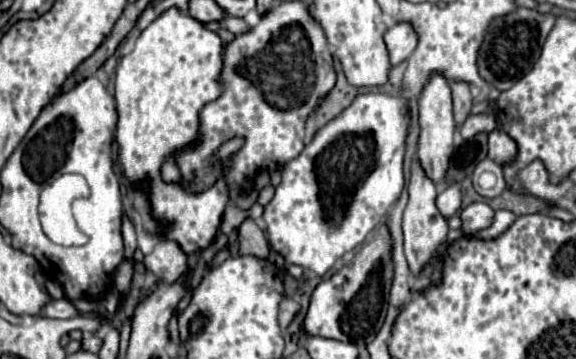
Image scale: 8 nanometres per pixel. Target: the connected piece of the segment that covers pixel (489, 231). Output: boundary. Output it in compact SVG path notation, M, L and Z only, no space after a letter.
M499 209L499 211L495 211L493 223L491 223L485 231L479 231L477 237L479 237L479 239L493 239L493 237L501 235L513 221L515 221L515 215L513 215L511 211L507 211L507 209Z

